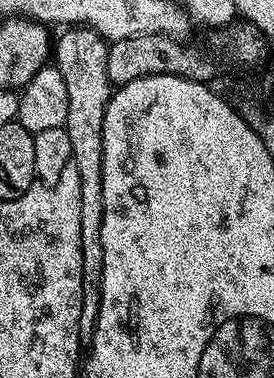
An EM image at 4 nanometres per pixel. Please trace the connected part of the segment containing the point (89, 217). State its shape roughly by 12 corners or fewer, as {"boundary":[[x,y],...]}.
{"boundary":[[71,25],[53,43],[81,177],[83,330],[99,312],[108,40]]}

